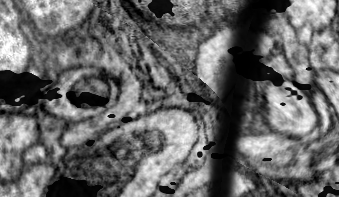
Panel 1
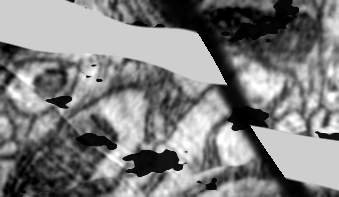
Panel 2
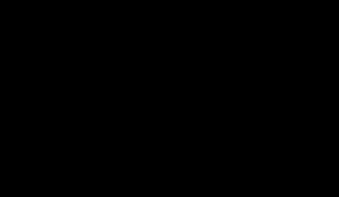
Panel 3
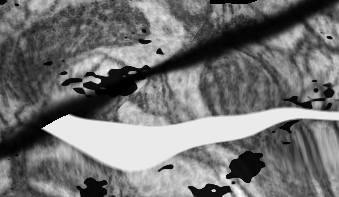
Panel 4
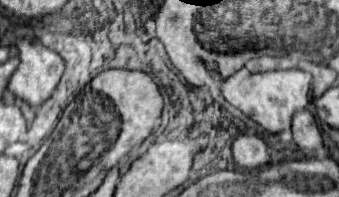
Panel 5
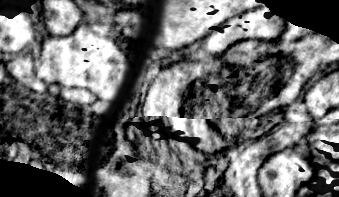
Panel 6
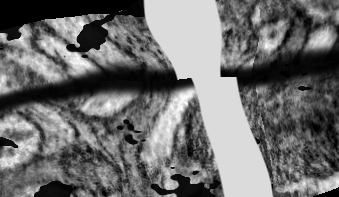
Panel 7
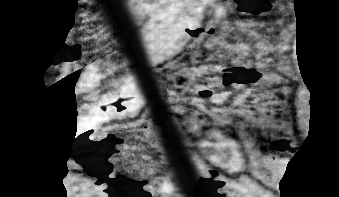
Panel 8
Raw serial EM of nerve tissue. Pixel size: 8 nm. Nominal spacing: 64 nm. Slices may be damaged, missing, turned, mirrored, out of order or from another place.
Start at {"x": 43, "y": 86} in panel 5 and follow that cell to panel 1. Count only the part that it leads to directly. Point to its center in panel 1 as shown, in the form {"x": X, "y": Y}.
{"x": 59, "y": 105}

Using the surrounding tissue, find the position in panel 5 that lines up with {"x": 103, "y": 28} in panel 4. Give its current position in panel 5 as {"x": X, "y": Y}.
{"x": 236, "y": 28}

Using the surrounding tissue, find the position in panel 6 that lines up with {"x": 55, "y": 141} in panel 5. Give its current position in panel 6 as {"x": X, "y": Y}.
{"x": 255, "y": 108}

